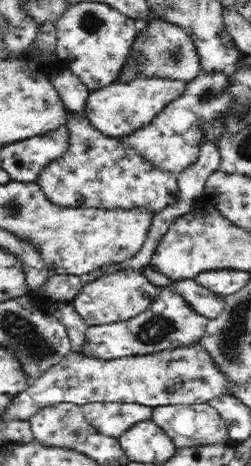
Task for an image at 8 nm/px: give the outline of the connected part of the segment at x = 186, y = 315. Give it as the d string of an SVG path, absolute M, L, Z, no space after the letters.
M166 287L150 308L132 319L90 326L85 332L80 351L100 359L153 354L155 351L201 342L208 321L206 316L196 313L180 295Z

